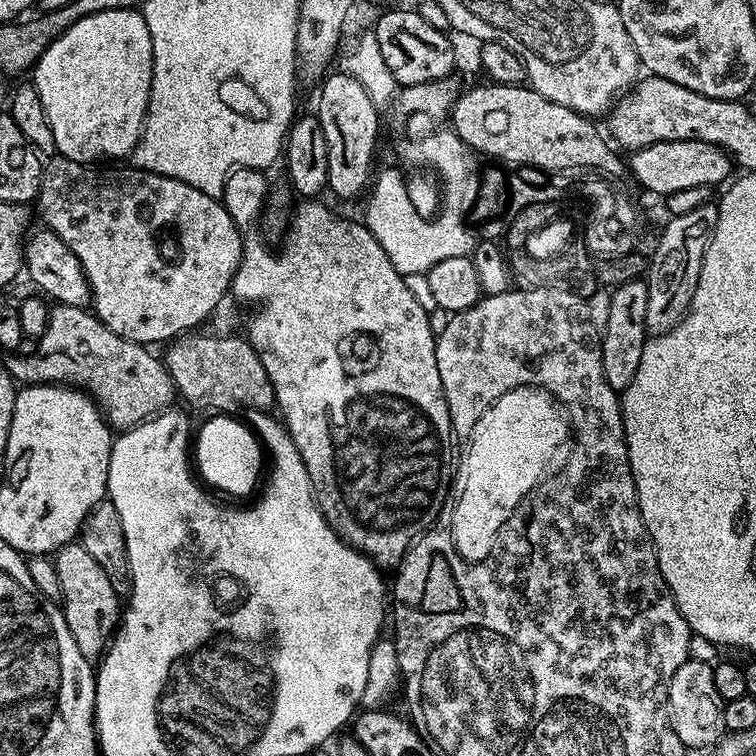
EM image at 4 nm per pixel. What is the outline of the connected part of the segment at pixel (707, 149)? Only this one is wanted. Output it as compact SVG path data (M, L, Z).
M697 139L667 140L652 143L648 147L635 149L628 158L628 168L633 176L648 190L659 197L668 196L691 187L716 188L729 181L733 161L727 152L713 143L698 142Z

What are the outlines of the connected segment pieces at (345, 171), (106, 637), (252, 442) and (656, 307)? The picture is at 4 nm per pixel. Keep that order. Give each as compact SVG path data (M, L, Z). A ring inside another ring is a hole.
M336 72L325 75L320 88L320 105L314 108L320 118L322 134L326 134L328 147L328 186L327 191L352 200L360 191L369 187L374 176L372 155L376 152L376 135L380 132L378 105L370 98L368 85L359 75Z
M79 542L64 545L55 553L54 563L61 582L62 611L66 618L66 626L70 634L74 634L74 642L78 642L78 650L82 650L82 658L96 662L103 657L122 615L122 600L117 596L114 586L110 586L110 578L106 578L106 570L90 558L90 554Z
M217 413L200 428L194 440L194 462L197 473L212 486L234 496L246 496L262 478L262 458L264 448L255 431L230 417L233 415ZM261 472L261 476L260 476Z
M709 202L698 206L698 210L689 210L686 214L678 214L667 221L664 233L656 244L656 253L652 256L652 265L648 268L648 301L646 302L646 330L648 336L661 336L688 313L692 305L694 290L698 286L698 278L702 270L704 255L712 237L714 226L718 222L718 207Z

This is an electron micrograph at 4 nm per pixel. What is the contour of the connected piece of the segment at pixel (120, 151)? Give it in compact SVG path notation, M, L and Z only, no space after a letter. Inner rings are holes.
M119 8L118 10L102 10L98 14L90 14L78 22L74 22L50 47L40 55L34 65L34 83L38 90L38 98L42 98L42 110L46 110L46 118L50 122L50 130L54 130L56 152L70 158L79 164L99 165L101 162L120 162L123 156L131 157L136 151L136 144L140 141L140 134L144 131L144 119L148 113L148 99L152 89L152 35L146 26L143 11L136 8Z

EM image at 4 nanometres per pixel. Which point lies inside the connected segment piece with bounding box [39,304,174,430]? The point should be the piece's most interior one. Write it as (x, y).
(129, 384)

